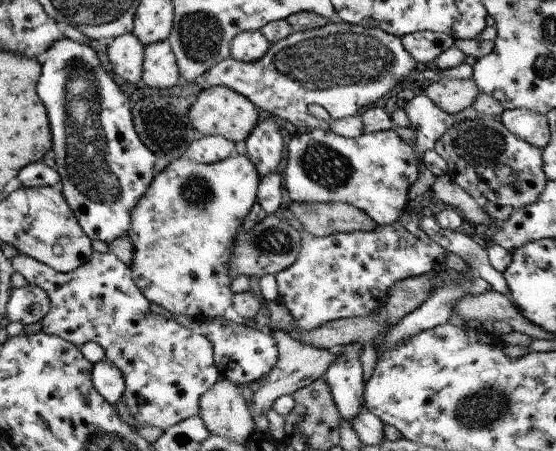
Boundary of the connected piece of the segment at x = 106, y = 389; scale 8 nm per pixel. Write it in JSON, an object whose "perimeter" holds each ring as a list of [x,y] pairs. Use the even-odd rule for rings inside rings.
{"perimeter":[[[107,359],[94,364],[92,370],[91,379],[95,382],[97,392],[109,404],[118,404],[125,391],[125,379],[121,370],[107,362]]]}

